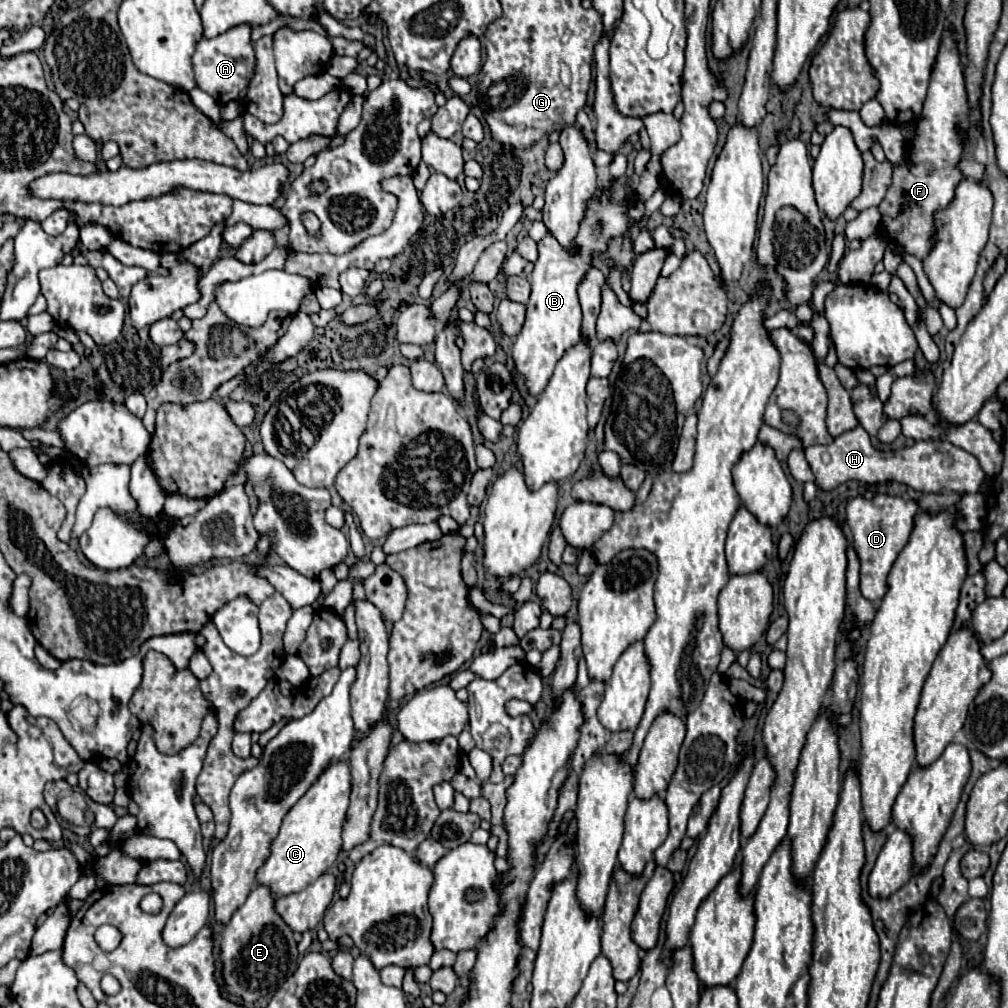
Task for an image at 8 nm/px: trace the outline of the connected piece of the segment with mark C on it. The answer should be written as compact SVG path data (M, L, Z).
M345 760L335 762L321 778L299 798L299 802L287 812L277 838L271 842L269 858L255 872L257 884L271 890L273 898L301 892L315 882L341 852L341 826L345 822L345 810L349 808L349 764Z

